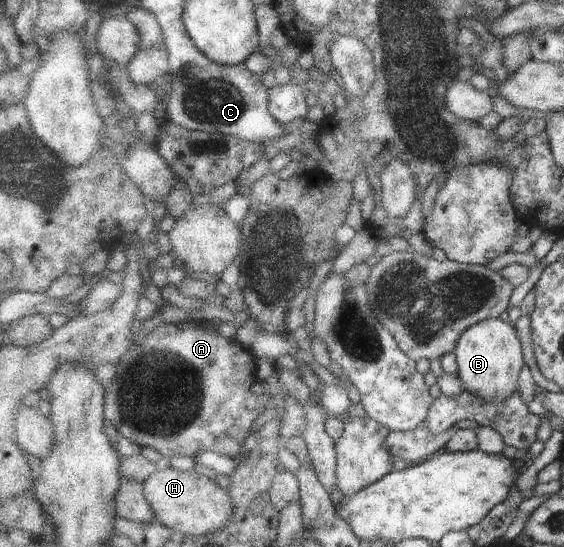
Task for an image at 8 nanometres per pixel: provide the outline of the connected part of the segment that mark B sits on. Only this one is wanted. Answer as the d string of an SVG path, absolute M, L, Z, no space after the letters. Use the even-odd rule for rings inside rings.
M498 317L485 319L465 329L454 349L458 375L461 377L464 390L471 391L477 397L491 403L505 403L518 391L519 375L525 365L525 355L515 326Z

